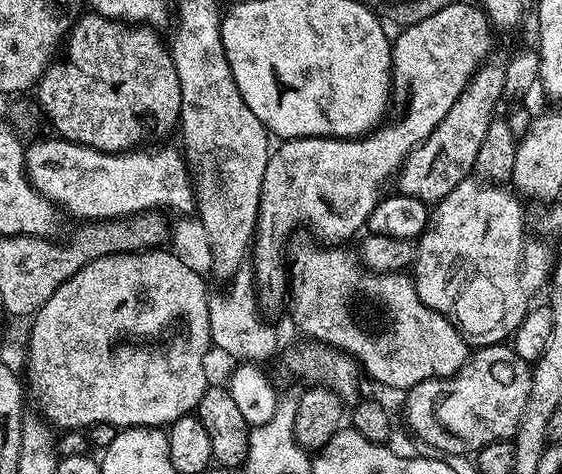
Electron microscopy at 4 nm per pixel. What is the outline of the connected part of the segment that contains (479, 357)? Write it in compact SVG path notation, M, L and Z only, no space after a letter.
M503 342L501 344L493 344L487 348L474 348L473 351L467 355L466 361L462 363L458 372L454 372L451 376L439 376L436 380L425 380L424 382L417 384L415 388L409 389L409 391L405 393L406 420L410 423L411 430L414 431L428 447L435 448L435 450L438 451L435 453L445 454L447 457L466 456L469 452L470 455L477 454L484 446L488 446L497 440L510 440L514 433L517 432L518 427L522 425L522 415L528 406L533 378L534 373L532 371L531 361L520 358L520 354L516 354L509 343Z

